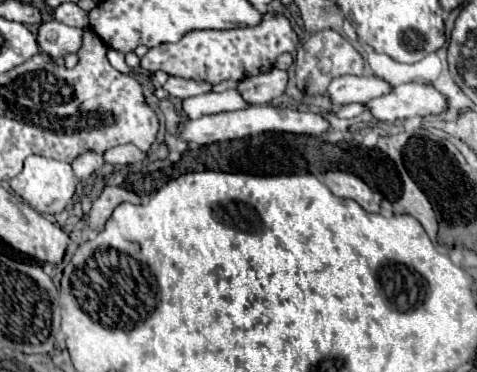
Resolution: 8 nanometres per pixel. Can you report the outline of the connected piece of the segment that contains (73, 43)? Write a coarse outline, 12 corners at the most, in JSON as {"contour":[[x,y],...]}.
{"contour":[[58,20],[38,28],[38,46],[48,56],[76,54],[82,28]]}

